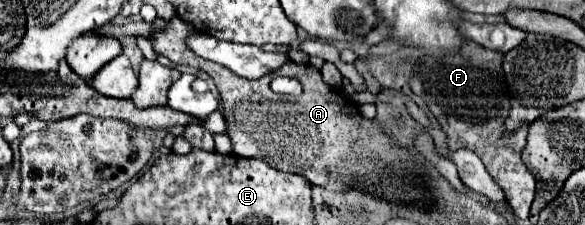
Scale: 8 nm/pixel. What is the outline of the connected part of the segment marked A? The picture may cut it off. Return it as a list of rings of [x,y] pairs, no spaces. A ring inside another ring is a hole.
[[[174,17],[170,19],[168,29],[154,31],[150,41],[154,51],[168,57],[172,63],[202,69],[214,79],[220,93],[232,151],[236,155],[262,159],[278,171],[298,173],[312,185],[324,187],[328,191],[358,189],[390,203],[416,203],[418,209],[432,207],[432,191],[422,181],[426,175],[416,169],[416,159],[406,149],[398,147],[376,121],[364,119],[358,111],[358,105],[350,97],[344,93],[340,95],[340,89],[326,85],[316,67],[310,63],[298,65],[288,61],[276,73],[264,75],[262,79],[238,79],[238,75],[226,71],[222,65],[194,55],[184,43],[190,33],[192,25]],[[280,75],[296,77],[304,87],[302,95],[294,97],[274,93],[270,89],[270,81]]]

